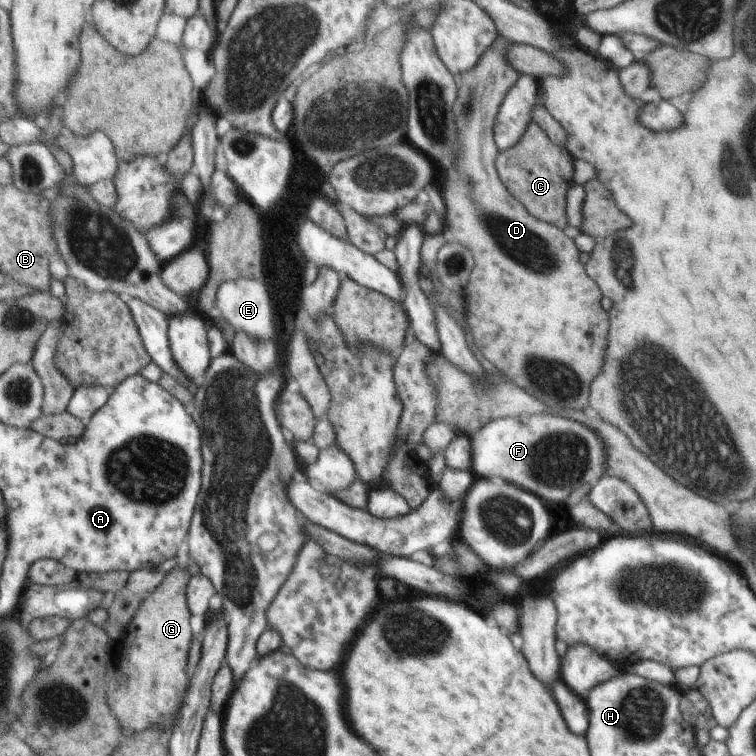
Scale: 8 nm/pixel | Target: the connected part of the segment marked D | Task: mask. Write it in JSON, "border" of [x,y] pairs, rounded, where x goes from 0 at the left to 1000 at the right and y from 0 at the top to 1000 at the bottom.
{"border":[[[659,48],[659,56],[653,56],[653,66],[648,66],[648,71],[643,71],[643,77],[638,77],[632,82],[632,87],[628,87],[622,95],[606,99],[603,103],[608,112],[608,131],[603,135],[602,149],[604,153],[604,171],[608,173],[604,187],[610,190],[607,201],[599,213],[601,233],[603,238],[593,235],[590,241],[590,249],[587,249],[587,265],[590,265],[589,272],[590,282],[590,300],[595,304],[603,319],[611,321],[616,328],[624,333],[628,353],[624,356],[620,372],[611,384],[611,392],[615,397],[616,406],[616,422],[620,426],[623,434],[624,447],[627,447],[627,458],[642,474],[643,480],[653,481],[663,493],[668,496],[677,507],[684,511],[690,511],[696,516],[701,516],[701,521],[706,521],[706,526],[717,526],[717,532],[728,532],[730,540],[741,540],[741,542],[772,542],[778,537],[778,524],[780,524],[780,505],[791,499],[791,495],[799,492],[799,474],[802,474],[802,458],[804,458],[804,434],[807,434],[807,426],[804,426],[804,415],[802,410],[796,410],[794,405],[794,397],[798,394],[798,389],[794,389],[794,381],[786,369],[782,369],[778,362],[778,353],[767,344],[769,332],[765,331],[763,320],[761,315],[754,315],[754,310],[749,310],[749,303],[739,302],[729,298],[720,291],[712,290],[704,283],[698,275],[683,261],[668,241],[663,238],[661,230],[656,221],[657,206],[661,202],[657,190],[652,181],[653,161],[656,161],[656,151],[659,151],[659,143],[664,138],[669,123],[680,114],[680,108],[685,106],[690,98],[685,95],[675,82],[672,82],[672,66],[675,66],[677,56],[667,53],[664,48]]]}

